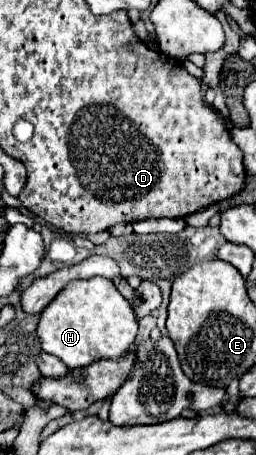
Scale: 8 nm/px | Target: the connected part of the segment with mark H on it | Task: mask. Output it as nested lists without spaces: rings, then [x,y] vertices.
[[[104,277],[68,283],[56,299],[42,311],[38,337],[42,349],[62,359],[70,369],[88,367],[96,359],[120,359],[136,339],[138,319],[132,305],[120,295],[116,285]]]

